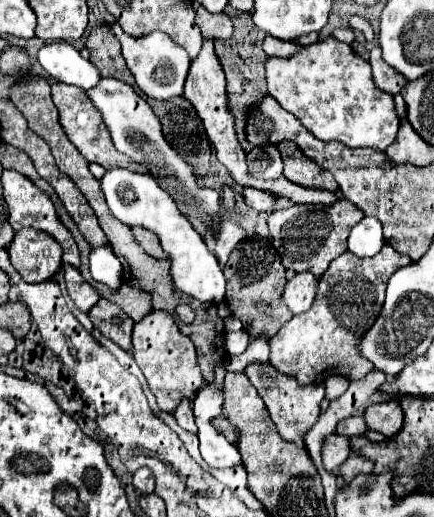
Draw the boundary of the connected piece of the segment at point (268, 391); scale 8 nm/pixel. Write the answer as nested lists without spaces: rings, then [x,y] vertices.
[[[268,362],[264,364],[250,364],[246,366],[246,376],[256,386],[258,394],[266,402],[266,408],[270,412],[272,422],[276,424],[278,434],[286,442],[300,442],[308,434],[308,430],[316,424],[320,416],[320,404],[324,400],[324,384],[312,384],[312,386],[300,386],[290,376],[282,376],[278,370],[274,370]]]

